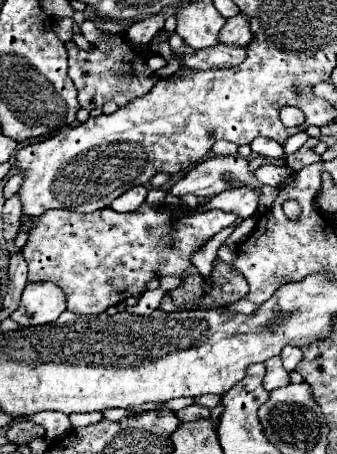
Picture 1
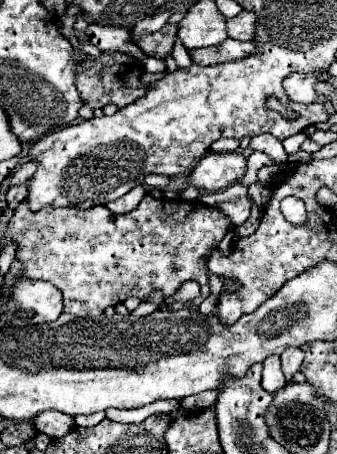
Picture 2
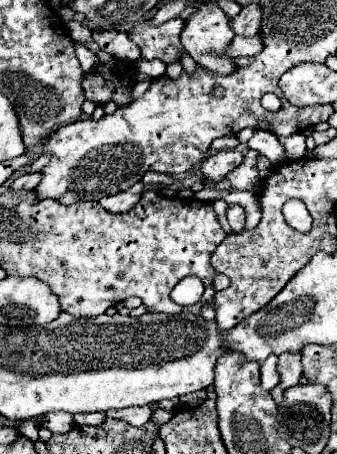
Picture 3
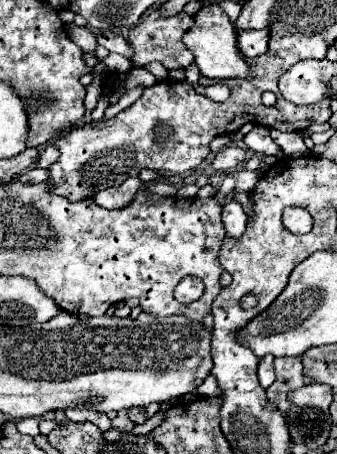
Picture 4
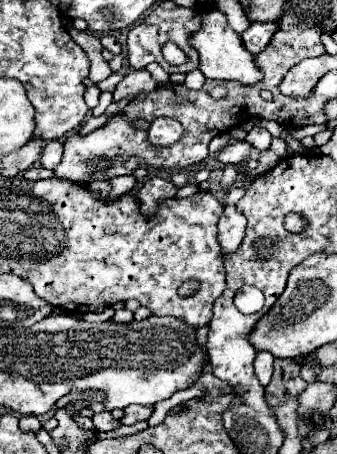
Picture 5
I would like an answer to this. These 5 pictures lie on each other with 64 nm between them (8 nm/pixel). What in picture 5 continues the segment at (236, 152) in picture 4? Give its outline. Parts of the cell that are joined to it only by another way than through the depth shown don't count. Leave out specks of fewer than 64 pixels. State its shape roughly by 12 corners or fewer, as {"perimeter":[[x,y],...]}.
{"perimeter":[[232,142],[218,154],[218,162],[238,166],[248,160],[252,146]]}

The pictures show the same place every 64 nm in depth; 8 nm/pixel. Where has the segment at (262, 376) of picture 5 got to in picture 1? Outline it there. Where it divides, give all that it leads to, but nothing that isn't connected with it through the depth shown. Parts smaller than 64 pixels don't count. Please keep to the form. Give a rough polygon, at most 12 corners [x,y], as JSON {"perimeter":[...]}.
{"perimeter":[[280,356],[264,362],[264,388],[276,390],[290,384],[290,374]]}

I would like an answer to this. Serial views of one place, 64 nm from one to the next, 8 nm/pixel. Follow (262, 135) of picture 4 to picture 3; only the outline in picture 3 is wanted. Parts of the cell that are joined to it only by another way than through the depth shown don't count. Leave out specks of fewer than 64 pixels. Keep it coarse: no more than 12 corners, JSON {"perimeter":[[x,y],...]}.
{"perimeter":[[256,130],[248,146],[272,164],[286,160],[284,146],[270,132]]}

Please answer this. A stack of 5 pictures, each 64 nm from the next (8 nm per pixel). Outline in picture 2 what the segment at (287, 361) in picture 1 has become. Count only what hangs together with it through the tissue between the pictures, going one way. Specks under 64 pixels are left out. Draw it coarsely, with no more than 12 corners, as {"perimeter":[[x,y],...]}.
{"perimeter":[[300,348],[282,352],[282,372],[288,382],[300,370]]}

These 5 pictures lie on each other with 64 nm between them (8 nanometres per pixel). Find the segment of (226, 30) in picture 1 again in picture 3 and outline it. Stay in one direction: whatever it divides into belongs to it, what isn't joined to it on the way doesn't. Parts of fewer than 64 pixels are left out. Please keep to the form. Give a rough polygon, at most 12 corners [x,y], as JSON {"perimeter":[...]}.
{"perimeter":[[248,4],[230,20],[238,36],[260,32],[260,8]]}

